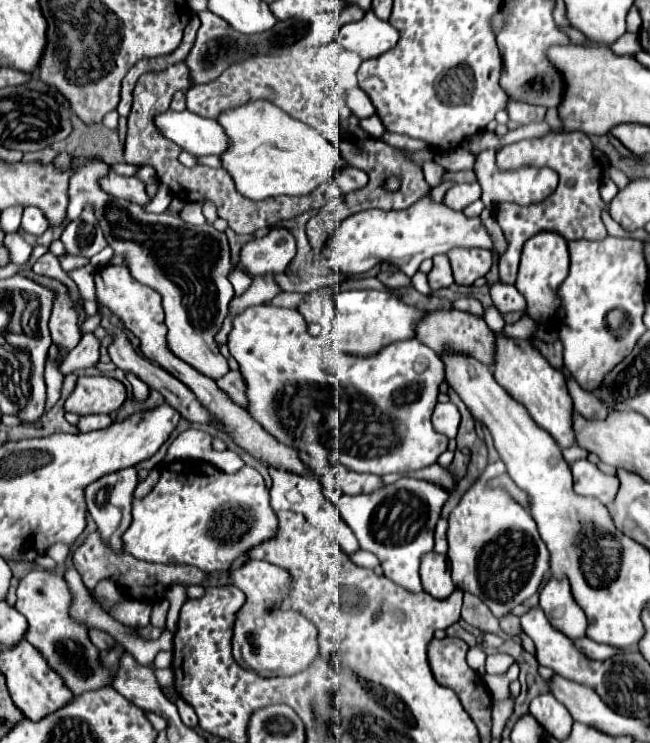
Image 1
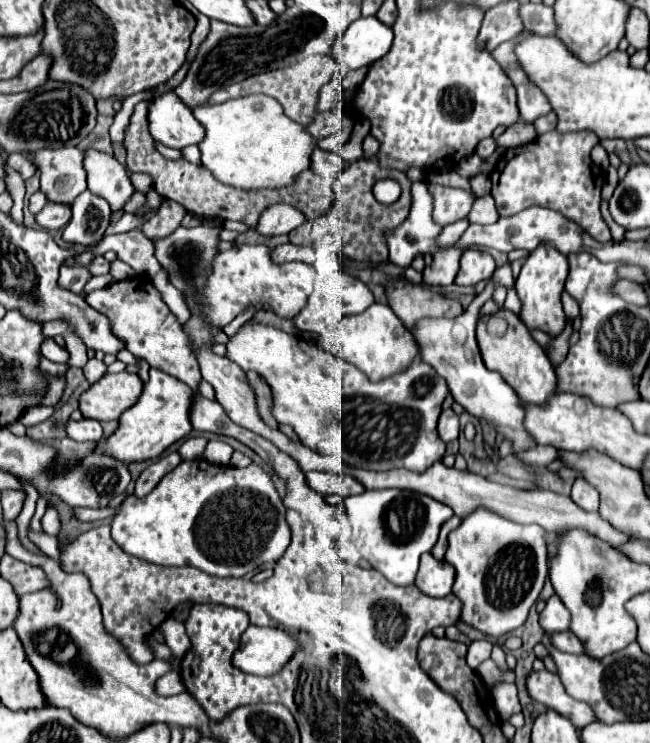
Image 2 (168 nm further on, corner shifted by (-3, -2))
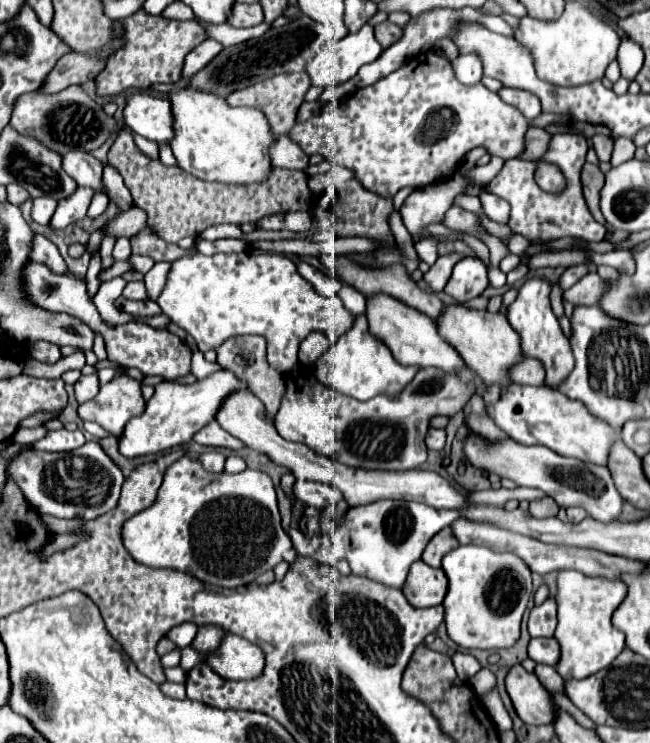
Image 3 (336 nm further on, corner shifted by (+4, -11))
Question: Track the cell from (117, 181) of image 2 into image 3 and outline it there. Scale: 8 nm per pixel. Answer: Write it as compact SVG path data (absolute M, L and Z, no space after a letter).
M71 150L63 154L63 170L79 184L79 186L89 186L95 192L101 192L101 174L103 174L103 164L89 152L79 152Z

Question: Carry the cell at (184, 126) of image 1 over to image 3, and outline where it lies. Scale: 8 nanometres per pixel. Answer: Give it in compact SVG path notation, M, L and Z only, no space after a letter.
M135 92L127 96L123 116L125 124L133 132L157 144L169 142L173 136L173 114L169 100L165 98L153 98L147 92Z

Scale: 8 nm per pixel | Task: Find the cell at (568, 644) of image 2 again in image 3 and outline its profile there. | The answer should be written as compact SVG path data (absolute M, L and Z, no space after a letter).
M531 638L529 658L537 664L555 666L559 660L559 644L555 638Z

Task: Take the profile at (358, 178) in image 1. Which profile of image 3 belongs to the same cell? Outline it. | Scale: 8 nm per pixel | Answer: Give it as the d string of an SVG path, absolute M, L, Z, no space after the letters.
M289 134L275 136L273 144L267 148L267 156L271 166L289 168L289 170L305 170L307 168L307 154L289 138Z

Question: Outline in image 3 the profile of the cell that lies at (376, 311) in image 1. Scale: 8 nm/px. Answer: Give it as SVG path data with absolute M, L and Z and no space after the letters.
M361 314L355 320L355 326L345 332L331 348L313 364L313 376L327 388L333 386L333 390L351 396L355 400L369 400L373 396L385 394L385 396L397 396L419 372L419 366L403 366L393 356L391 350L369 334L367 318Z

